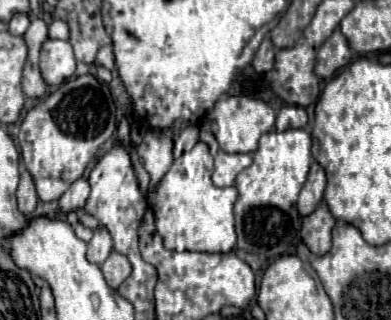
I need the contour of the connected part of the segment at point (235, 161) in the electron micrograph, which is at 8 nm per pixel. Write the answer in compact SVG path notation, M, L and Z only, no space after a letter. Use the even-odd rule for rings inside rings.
M203 131L199 139L205 141L211 147L211 155L215 159L211 181L217 187L229 187L229 185L233 185L237 173L241 173L243 169L247 169L251 165L251 155L241 155L241 153L231 155L231 153L221 151L219 145L217 145L217 141L215 141L215 137L211 133Z

